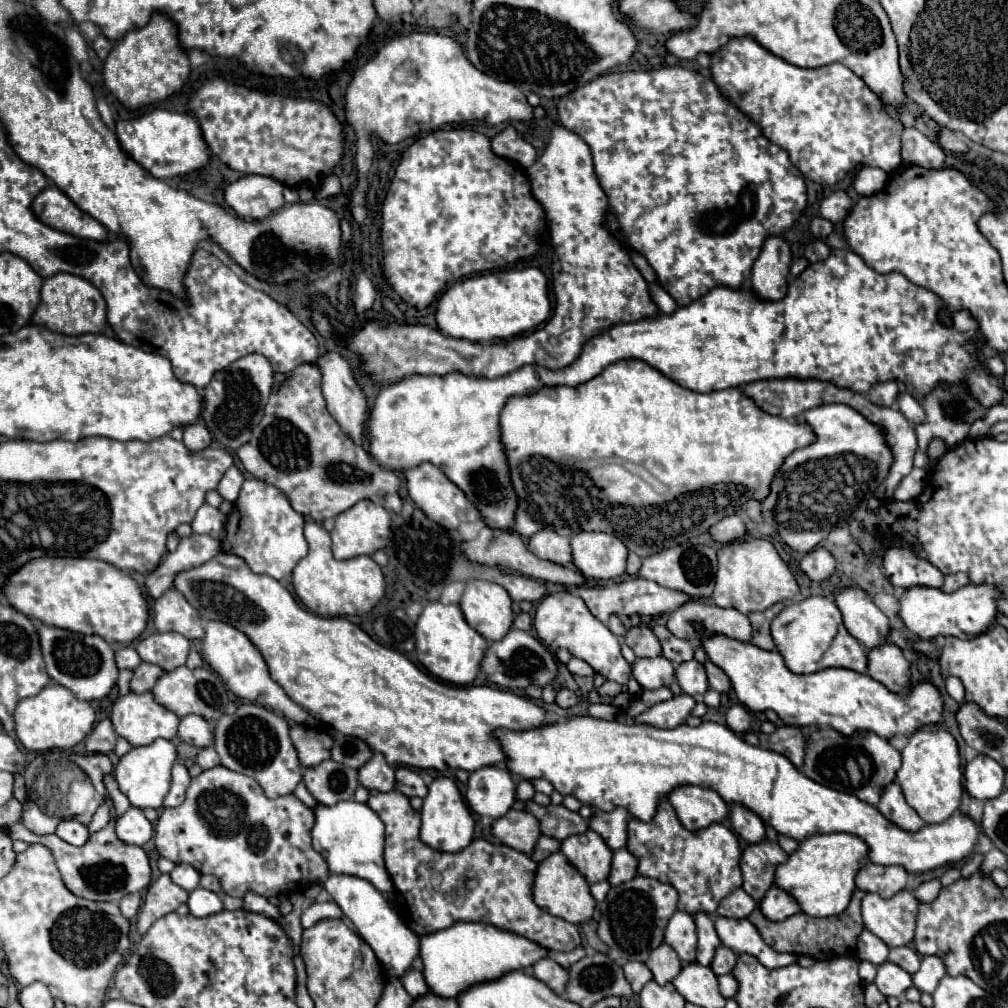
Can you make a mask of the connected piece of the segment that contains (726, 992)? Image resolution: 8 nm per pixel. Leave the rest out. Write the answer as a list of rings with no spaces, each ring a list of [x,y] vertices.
[[[732,974],[718,976],[718,982],[720,982],[720,992],[722,992],[724,998],[734,998],[736,996],[738,984],[736,984],[736,978]]]

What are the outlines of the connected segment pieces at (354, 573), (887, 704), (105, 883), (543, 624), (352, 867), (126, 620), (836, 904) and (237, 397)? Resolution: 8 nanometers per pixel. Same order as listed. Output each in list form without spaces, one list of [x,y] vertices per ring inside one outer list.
[[[318,522],[304,526],[304,536],[310,546],[306,558],[294,568],[294,592],[302,604],[318,616],[356,616],[370,612],[384,596],[384,576],[380,566],[370,556],[354,556],[352,560],[336,560],[330,550],[330,534]]]
[[[728,636],[706,638],[706,640],[702,640],[702,646],[704,646],[708,658],[728,674],[738,700],[748,710],[752,710],[752,712],[774,710],[780,716],[780,720],[788,726],[830,726],[836,732],[840,732],[842,736],[852,736],[854,732],[868,730],[868,732],[874,732],[888,740],[898,734],[912,736],[918,728],[932,726],[942,720],[942,710],[944,710],[942,694],[928,680],[908,686],[904,694],[896,694],[896,692],[890,692],[878,680],[872,680],[868,674],[858,674],[858,672],[852,672],[846,668],[826,668],[826,670],[820,670],[814,674],[794,674],[784,666],[784,660],[776,650],[766,652],[766,650],[756,648],[754,644],[732,640]]]
[[[114,818],[110,820],[110,824],[104,830],[92,834],[90,840],[80,848],[60,840],[56,834],[38,836],[34,832],[30,832],[20,822],[12,824],[12,828],[8,828],[8,836],[12,840],[22,840],[26,844],[38,842],[38,844],[44,844],[46,848],[50,848],[50,852],[56,860],[56,866],[60,870],[60,876],[64,880],[64,886],[74,896],[80,896],[80,898],[86,898],[86,900],[118,902],[126,894],[144,890],[150,884],[150,878],[152,878],[146,852],[140,846],[130,846],[130,844],[124,844],[124,842],[118,840],[118,836],[114,832]]]
[[[558,592],[558,594],[546,594],[536,608],[534,614],[534,628],[544,644],[550,648],[566,648],[574,658],[588,662],[596,674],[614,680],[618,684],[628,684],[632,672],[630,664],[624,660],[620,654],[620,642],[618,638],[602,624],[598,618],[590,614],[582,598],[572,596],[568,592]]]
[[[354,800],[340,802],[334,806],[318,804],[314,810],[314,828],[312,828],[312,846],[316,852],[324,856],[330,872],[336,874],[352,874],[372,882],[380,892],[390,892],[392,882],[384,868],[384,824],[368,808],[368,804],[360,804]]]
[[[36,558],[10,576],[4,594],[18,612],[30,618],[80,634],[98,634],[108,644],[130,644],[148,624],[148,600],[138,582],[102,560]]]
[[[844,832],[808,836],[808,840],[802,840],[798,850],[794,850],[788,860],[776,868],[774,886],[788,892],[808,916],[836,916],[844,912],[850,902],[856,888],[854,876],[866,862],[866,854],[868,848],[858,836],[848,836]]]
[[[248,354],[242,356],[240,360],[234,360],[228,368],[216,372],[212,382],[200,392],[204,398],[202,418],[212,438],[216,442],[222,442],[220,444],[222,448],[238,450],[242,444],[246,444],[252,438],[254,426],[264,416],[264,406],[272,390],[272,378],[274,378],[274,370],[268,364],[268,360],[260,354]]]

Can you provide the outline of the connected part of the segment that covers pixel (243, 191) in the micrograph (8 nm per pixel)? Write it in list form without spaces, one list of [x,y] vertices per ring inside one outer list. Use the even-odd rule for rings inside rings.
[[[266,171],[242,174],[262,174],[262,176],[242,176],[236,182],[228,184],[226,200],[228,206],[236,210],[236,214],[246,214],[250,206],[255,208],[251,217],[263,219],[282,207],[285,202],[284,189]]]

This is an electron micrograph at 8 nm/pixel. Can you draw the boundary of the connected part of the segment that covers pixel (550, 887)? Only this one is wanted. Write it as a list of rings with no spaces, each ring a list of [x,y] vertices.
[[[554,852],[552,856],[548,856],[548,860],[542,860],[538,864],[536,870],[536,878],[534,878],[534,902],[546,910],[552,916],[564,918],[572,924],[582,924],[586,920],[592,918],[596,900],[590,894],[590,886],[584,880],[584,876],[568,862],[568,858],[562,852]]]

